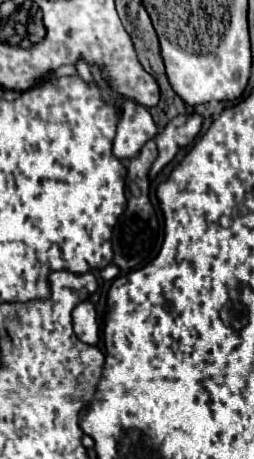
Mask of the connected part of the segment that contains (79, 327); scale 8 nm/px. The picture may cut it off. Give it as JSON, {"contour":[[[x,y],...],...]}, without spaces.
{"contour":[[[81,302],[73,310],[73,326],[75,334],[85,344],[97,344],[99,342],[99,320],[97,310],[91,302]]]}

